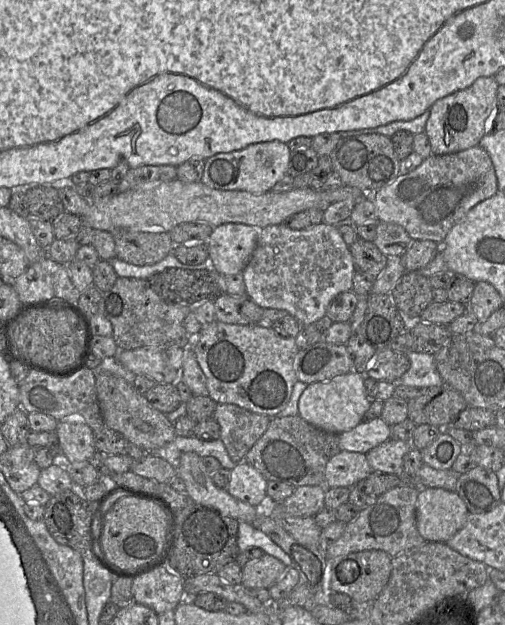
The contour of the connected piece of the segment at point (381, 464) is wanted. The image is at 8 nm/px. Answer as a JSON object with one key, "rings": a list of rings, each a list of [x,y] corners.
{"rings":[[[389,438],[371,449],[366,457],[373,472],[402,475],[403,459],[411,448],[410,443]]]}

